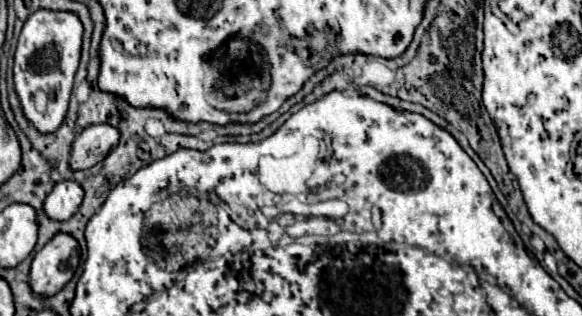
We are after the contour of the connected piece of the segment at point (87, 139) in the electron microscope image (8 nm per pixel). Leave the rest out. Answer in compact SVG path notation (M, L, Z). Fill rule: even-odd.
M96 124L84 128L70 150L70 170L86 170L96 162L102 162L118 144L118 130L108 124Z

